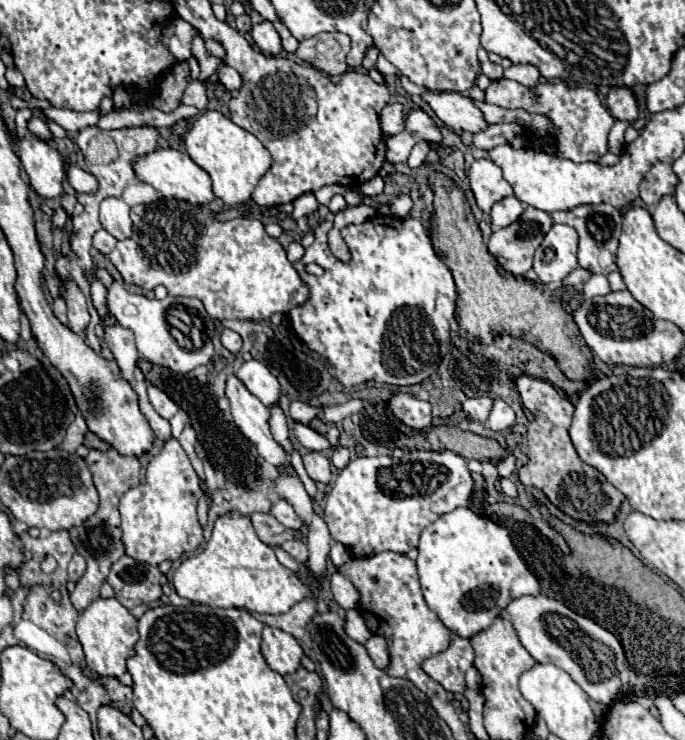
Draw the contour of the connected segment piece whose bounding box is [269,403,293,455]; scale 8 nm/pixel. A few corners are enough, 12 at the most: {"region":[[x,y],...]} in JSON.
{"region":[[279,403],[271,405],[269,427],[285,453],[293,453],[287,419]]}

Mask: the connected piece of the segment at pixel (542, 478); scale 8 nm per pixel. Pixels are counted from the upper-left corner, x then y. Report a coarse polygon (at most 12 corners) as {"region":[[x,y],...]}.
{"region":[[521,375],[535,419],[523,485],[565,515],[613,523],[625,501],[569,439],[573,405]]}

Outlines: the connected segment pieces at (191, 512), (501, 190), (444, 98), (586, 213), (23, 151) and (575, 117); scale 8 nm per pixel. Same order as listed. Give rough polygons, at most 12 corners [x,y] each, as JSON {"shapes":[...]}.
{"shapes":[[[177,439],[121,497],[127,555],[157,567],[203,543],[199,477]],[[489,159],[473,161],[469,187],[483,213],[507,195],[511,185]],[[421,93],[453,131],[479,133],[483,113],[461,93]],[[611,205],[551,213],[579,235],[579,267],[609,275],[621,213]],[[23,139],[19,161],[43,199],[61,195],[63,155]],[[497,79],[485,101],[545,115],[555,155],[599,161],[615,123],[587,87]]]}

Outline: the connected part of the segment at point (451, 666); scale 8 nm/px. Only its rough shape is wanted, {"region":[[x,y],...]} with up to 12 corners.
{"region":[[451,633],[447,651],[423,669],[451,693],[465,691],[473,647]]}

